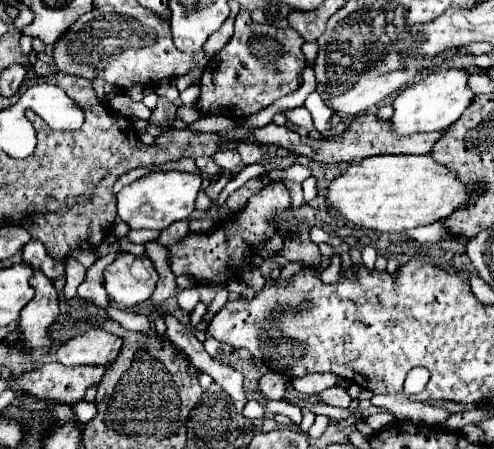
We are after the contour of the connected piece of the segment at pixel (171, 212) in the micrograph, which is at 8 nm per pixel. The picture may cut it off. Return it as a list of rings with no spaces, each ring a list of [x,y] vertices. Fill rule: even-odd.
[[[149,172],[117,194],[117,216],[129,224],[131,230],[163,230],[171,222],[185,220],[195,210],[195,198],[201,188],[201,176],[191,172]]]

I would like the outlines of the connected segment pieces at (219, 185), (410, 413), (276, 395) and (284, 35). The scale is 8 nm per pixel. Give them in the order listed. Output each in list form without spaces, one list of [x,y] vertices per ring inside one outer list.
[[[223,174],[223,176],[221,176],[221,178],[218,181],[216,181],[213,185],[210,185],[205,190],[206,194],[211,199],[211,204],[209,208],[212,207],[212,205],[215,203],[220,192],[223,190],[223,188],[225,187],[227,182],[229,182],[229,180],[231,180],[231,176],[227,176],[227,174]]]
[[[405,394],[397,396],[373,396],[371,404],[387,408],[399,422],[413,422],[425,426],[443,426],[449,420],[449,410],[433,406],[429,402],[411,402]]]
[[[267,370],[267,374],[263,374],[263,378],[259,382],[259,388],[265,398],[283,400],[287,390],[291,388],[291,380],[293,380],[291,376],[279,374],[279,370]]]
[[[241,8],[235,20],[235,34],[223,46],[233,48],[233,58],[227,54],[227,50],[223,50],[209,60],[201,76],[197,110],[205,116],[223,114],[229,118],[243,118],[273,104],[281,96],[295,92],[301,86],[301,70],[305,64],[301,44],[303,38],[297,30],[257,24],[253,22],[249,10]]]

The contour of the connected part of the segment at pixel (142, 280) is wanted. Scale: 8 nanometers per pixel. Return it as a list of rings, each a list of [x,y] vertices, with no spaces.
[[[121,254],[113,264],[109,264],[103,272],[103,286],[111,300],[115,300],[121,308],[131,308],[149,300],[157,284],[157,272],[149,260]]]

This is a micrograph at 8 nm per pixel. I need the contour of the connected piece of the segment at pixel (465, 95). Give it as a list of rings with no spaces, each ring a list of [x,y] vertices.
[[[441,68],[437,72],[431,72],[413,86],[405,88],[393,100],[393,116],[389,118],[391,130],[397,136],[445,130],[463,114],[473,96],[475,94],[467,88],[467,74],[463,72],[463,68]]]

